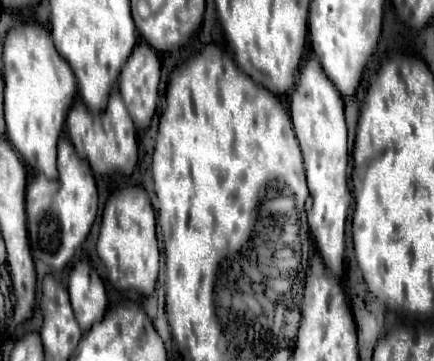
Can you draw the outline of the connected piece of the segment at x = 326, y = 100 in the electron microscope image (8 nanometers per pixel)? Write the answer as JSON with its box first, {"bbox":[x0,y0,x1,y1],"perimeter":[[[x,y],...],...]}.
{"bbox":[289,53,351,277],"perimeter":[[[305,53],[305,69],[301,69],[301,77],[297,77],[297,89],[291,93],[289,113],[305,159],[309,185],[305,211],[309,217],[309,229],[327,269],[341,277],[345,253],[345,219],[351,203],[351,191],[347,187],[347,123],[343,113],[343,99],[329,77],[321,73],[321,65],[317,65],[317,57],[313,57],[313,53]]]}

